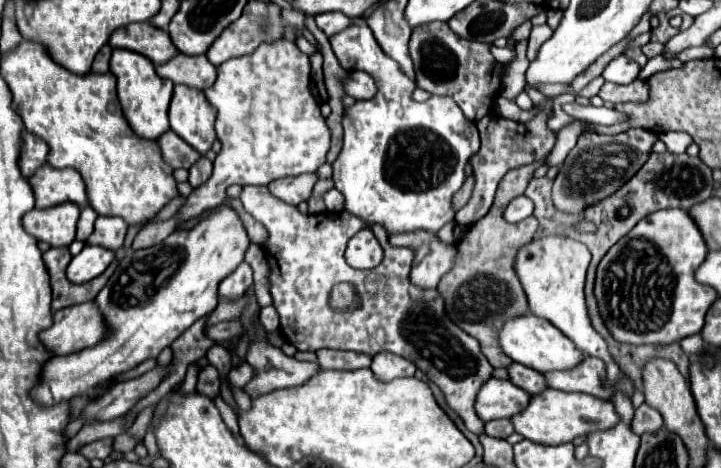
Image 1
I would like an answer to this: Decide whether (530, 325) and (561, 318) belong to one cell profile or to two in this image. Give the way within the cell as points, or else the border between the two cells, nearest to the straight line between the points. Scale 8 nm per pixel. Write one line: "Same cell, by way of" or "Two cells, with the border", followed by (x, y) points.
Two cells, with the border (528, 310), (533, 315), (546, 318), (548, 322), (556, 326), (564, 336), (567, 336), (574, 342), (576, 348), (585, 357)

